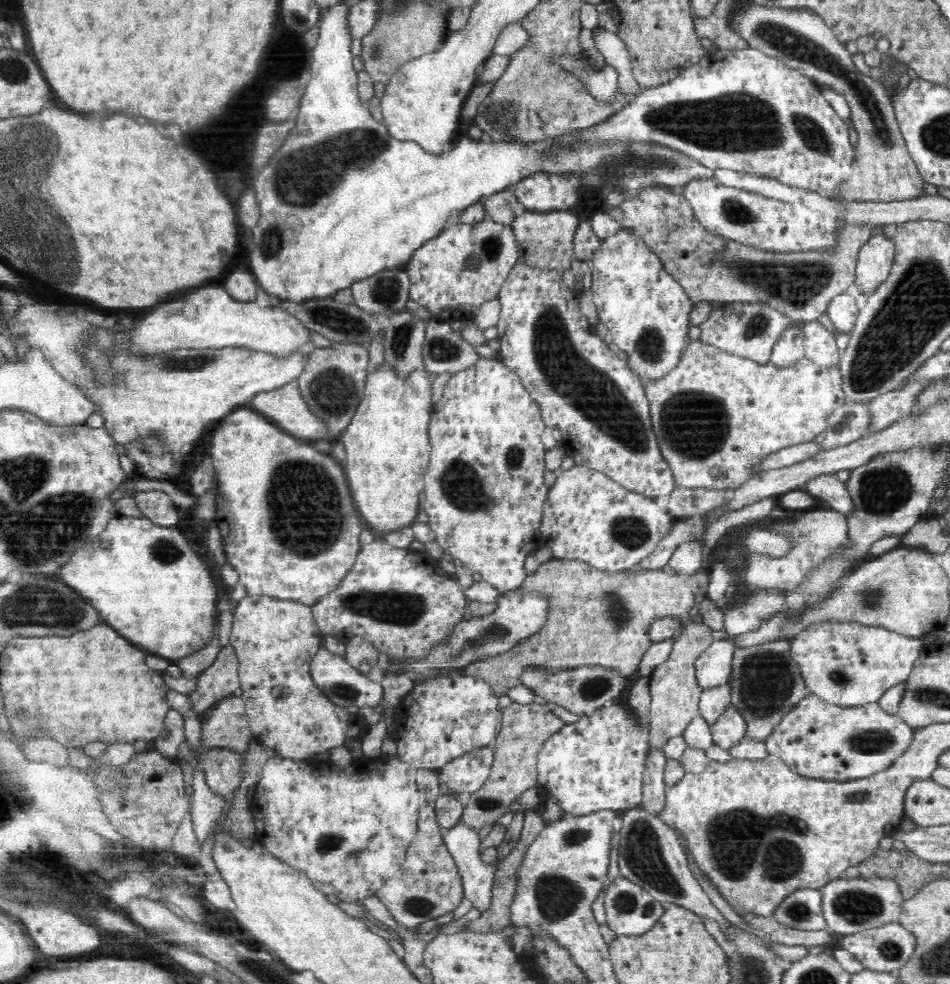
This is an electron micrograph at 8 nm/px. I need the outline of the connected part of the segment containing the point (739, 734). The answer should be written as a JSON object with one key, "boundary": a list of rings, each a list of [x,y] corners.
{"boundary":[[[730,706],[724,714],[720,715],[710,728],[714,744],[724,750],[729,751],[746,737],[746,721],[734,706]]]}

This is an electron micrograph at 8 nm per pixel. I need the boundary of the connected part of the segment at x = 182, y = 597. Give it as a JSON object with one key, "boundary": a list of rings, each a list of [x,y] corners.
{"boundary":[[[120,513],[110,518],[106,528],[89,543],[84,543],[72,554],[70,562],[60,568],[60,580],[88,598],[90,604],[100,610],[102,620],[120,636],[130,638],[132,645],[173,663],[202,650],[218,620],[216,584],[206,564],[192,550],[188,539],[178,532],[178,527],[160,526],[146,517]]]}

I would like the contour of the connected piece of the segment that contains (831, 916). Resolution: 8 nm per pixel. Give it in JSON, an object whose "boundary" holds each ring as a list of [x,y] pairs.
{"boundary":[[[835,878],[820,888],[822,891],[822,907],[827,929],[832,934],[846,937],[859,934],[863,930],[898,923],[902,915],[905,898],[901,895],[898,882],[891,878]]]}

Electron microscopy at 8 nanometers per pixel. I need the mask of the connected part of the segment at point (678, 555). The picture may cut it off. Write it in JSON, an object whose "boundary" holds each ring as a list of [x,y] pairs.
{"boundary":[[[702,540],[682,542],[674,550],[671,560],[663,567],[663,571],[672,571],[682,576],[699,574],[702,567]]]}

